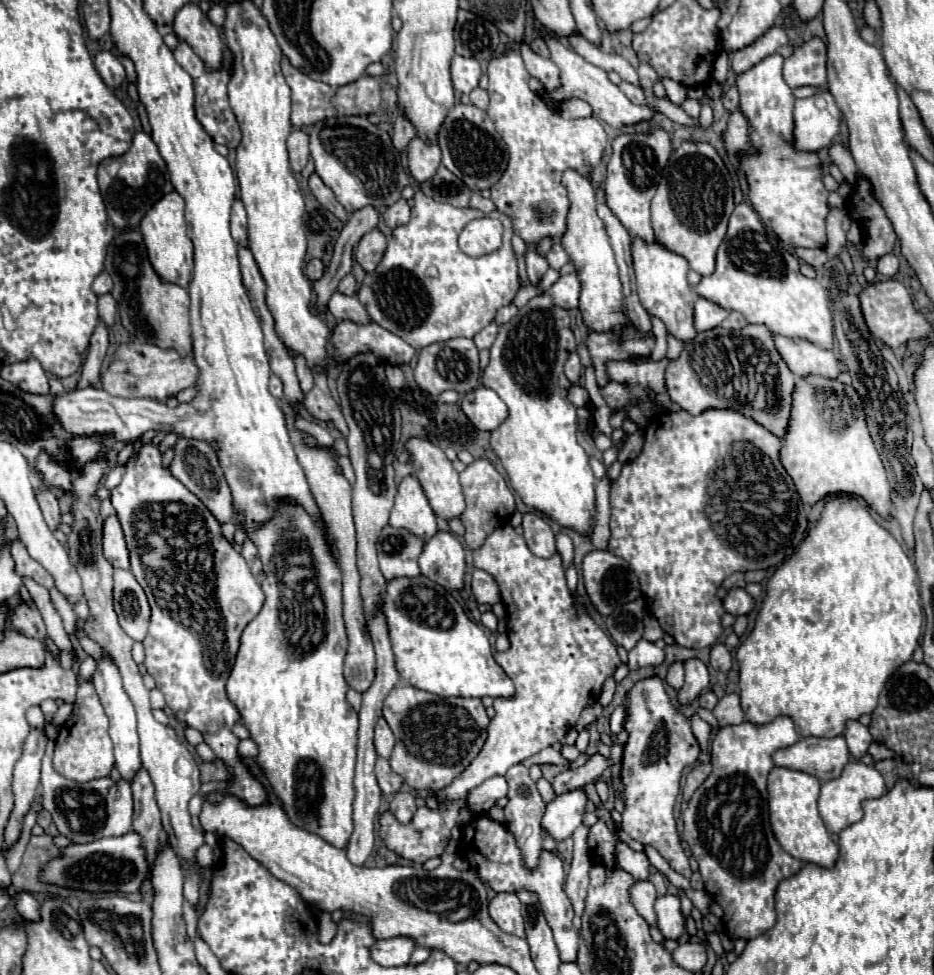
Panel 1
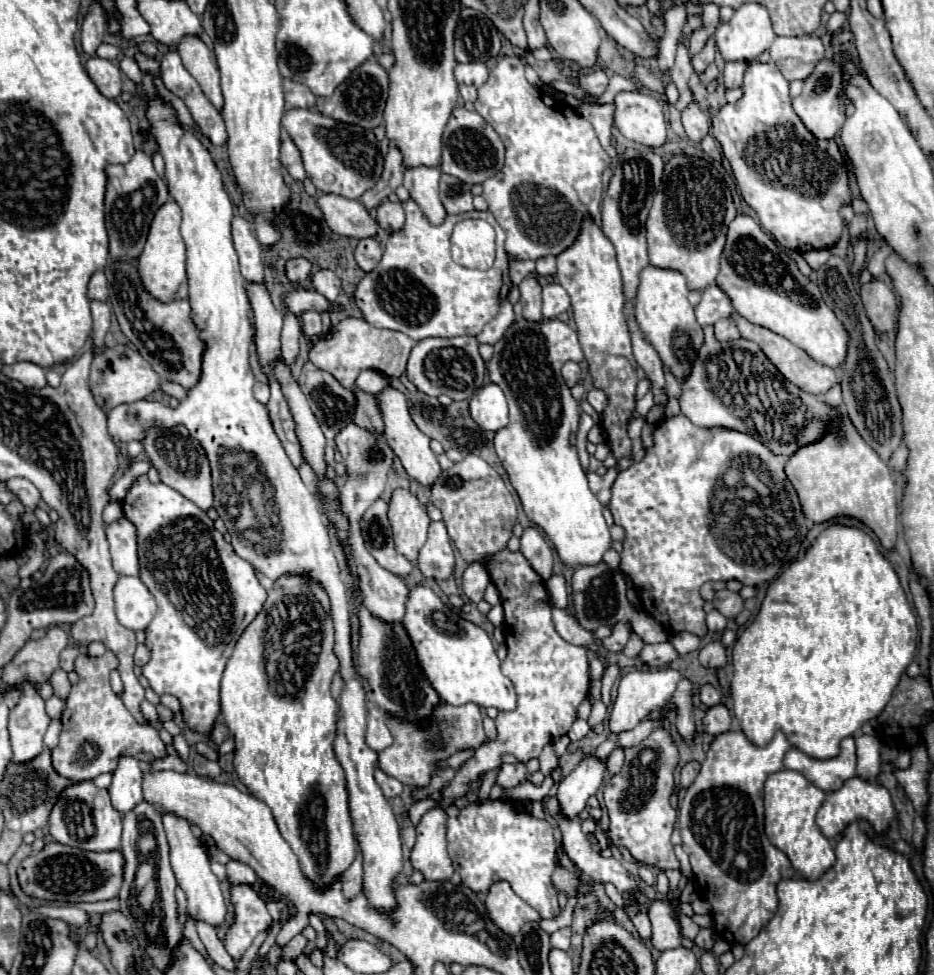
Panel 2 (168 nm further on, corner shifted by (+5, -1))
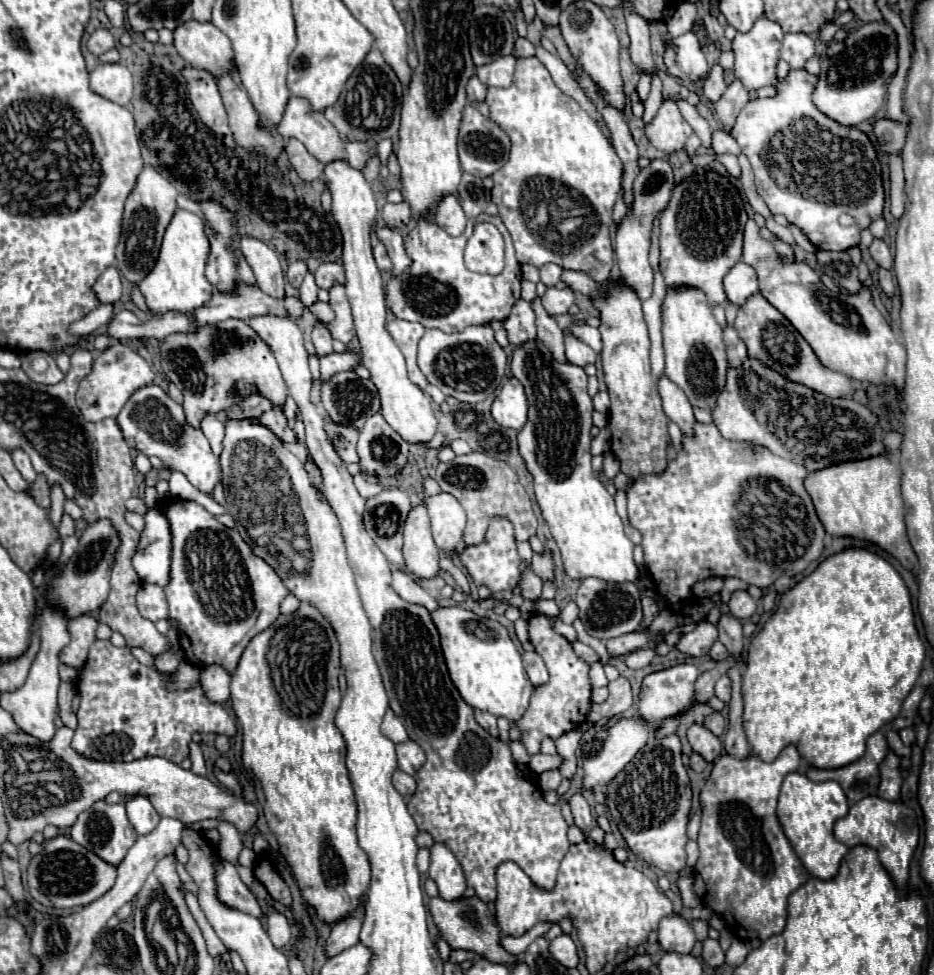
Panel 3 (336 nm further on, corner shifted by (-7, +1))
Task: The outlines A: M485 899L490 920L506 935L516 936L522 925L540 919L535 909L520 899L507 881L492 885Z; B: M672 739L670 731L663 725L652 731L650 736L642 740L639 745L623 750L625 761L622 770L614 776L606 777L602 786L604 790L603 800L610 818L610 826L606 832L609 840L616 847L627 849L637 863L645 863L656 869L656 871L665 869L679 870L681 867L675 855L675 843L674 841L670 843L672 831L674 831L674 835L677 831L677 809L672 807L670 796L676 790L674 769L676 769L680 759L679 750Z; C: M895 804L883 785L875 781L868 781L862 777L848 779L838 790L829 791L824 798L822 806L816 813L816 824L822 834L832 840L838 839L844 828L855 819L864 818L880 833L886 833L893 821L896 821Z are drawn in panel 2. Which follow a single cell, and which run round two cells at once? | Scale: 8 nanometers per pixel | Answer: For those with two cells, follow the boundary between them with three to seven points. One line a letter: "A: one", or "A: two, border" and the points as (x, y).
A: one
B: one
C: one

